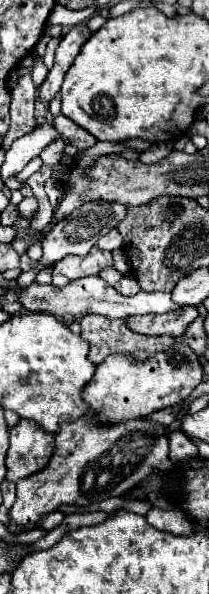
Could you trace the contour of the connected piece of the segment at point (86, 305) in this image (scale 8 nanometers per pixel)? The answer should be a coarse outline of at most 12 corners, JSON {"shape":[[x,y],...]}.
{"shape":[[100,277],[22,289],[16,301],[66,325],[170,313],[170,293],[120,295]]}

